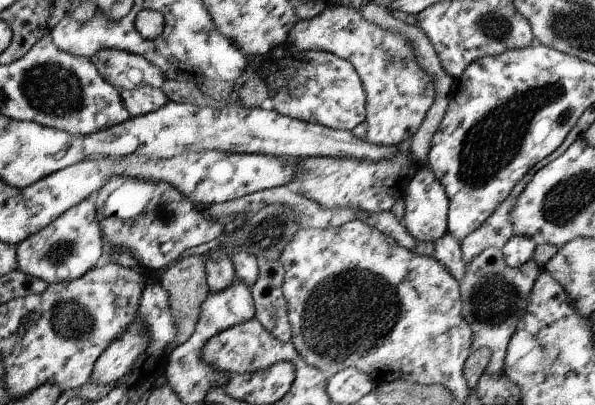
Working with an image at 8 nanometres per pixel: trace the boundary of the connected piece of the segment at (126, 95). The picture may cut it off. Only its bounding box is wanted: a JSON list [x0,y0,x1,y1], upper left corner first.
[121,85,170,117]

